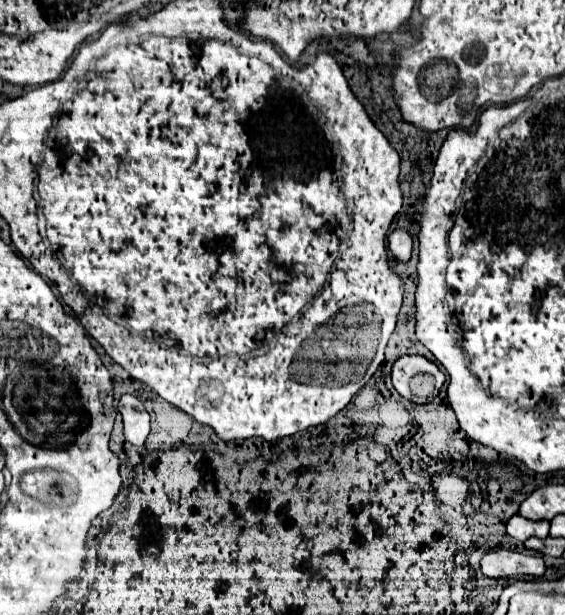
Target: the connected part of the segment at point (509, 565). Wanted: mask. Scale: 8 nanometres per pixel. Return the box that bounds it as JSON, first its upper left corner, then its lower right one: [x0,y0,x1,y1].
[481,550,545,578]

